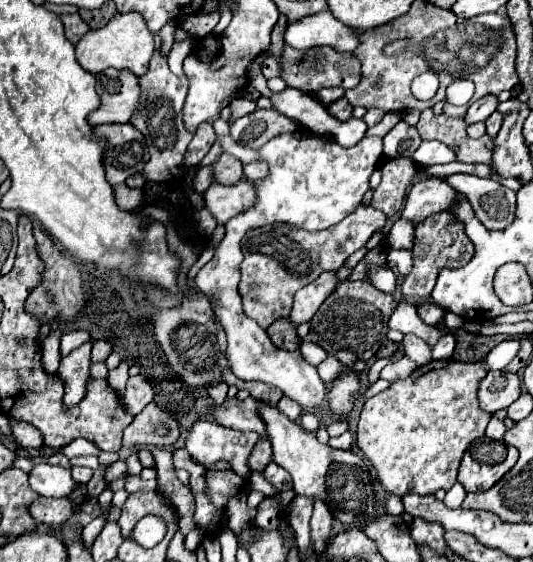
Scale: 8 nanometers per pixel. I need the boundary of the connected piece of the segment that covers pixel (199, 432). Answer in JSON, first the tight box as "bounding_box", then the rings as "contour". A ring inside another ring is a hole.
{"bounding_box":[185,421,281,497],"contour":[[[197,421],[197,423],[191,427],[191,431],[189,431],[185,449],[187,449],[187,453],[189,453],[191,457],[195,457],[195,459],[197,459],[201,465],[205,465],[205,467],[209,467],[209,465],[213,465],[213,463],[217,463],[217,461],[227,461],[227,463],[231,463],[231,467],[233,467],[233,471],[235,471],[237,475],[247,477],[247,479],[251,481],[251,489],[261,491],[265,497],[277,497],[281,491],[275,489],[259,471],[251,471],[251,469],[247,467],[247,457],[249,457],[249,453],[251,453],[253,445],[257,443],[259,437],[261,437],[261,435],[257,435],[255,431],[235,431],[235,429],[223,427],[223,425],[215,423],[215,421]]]}

